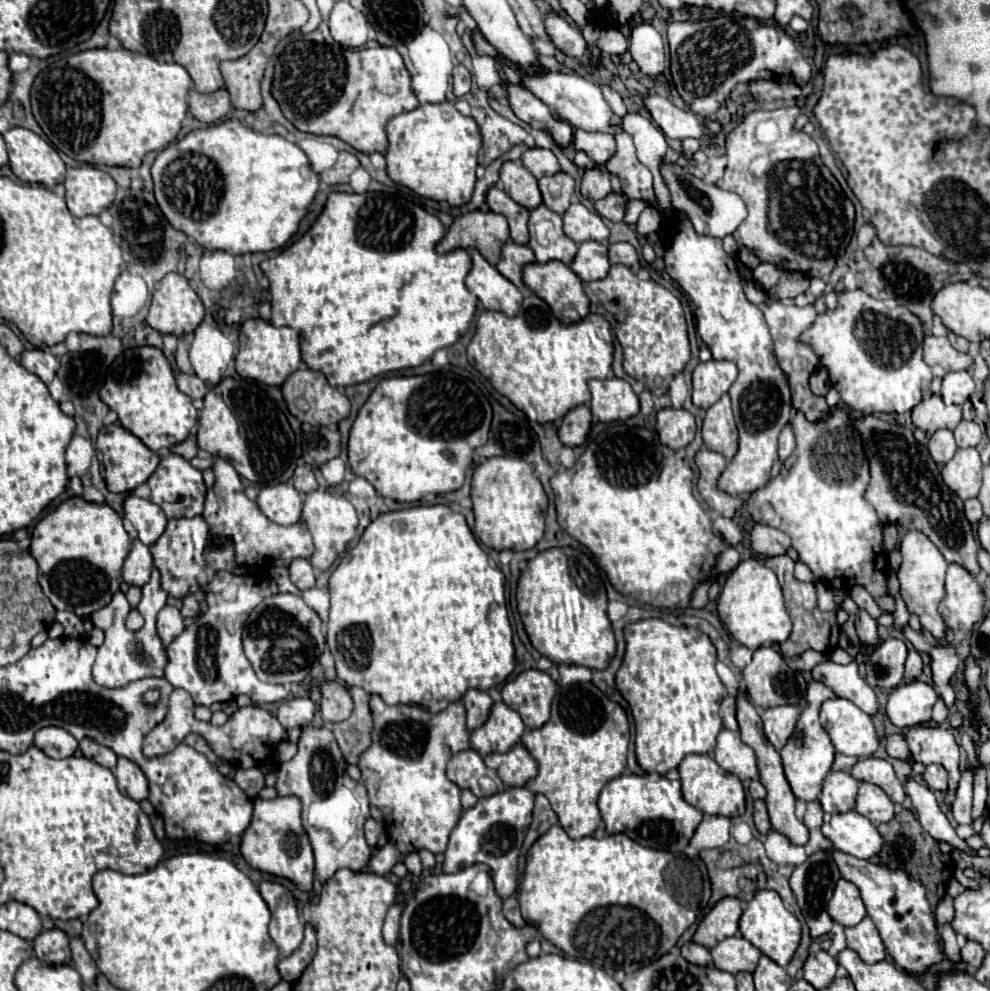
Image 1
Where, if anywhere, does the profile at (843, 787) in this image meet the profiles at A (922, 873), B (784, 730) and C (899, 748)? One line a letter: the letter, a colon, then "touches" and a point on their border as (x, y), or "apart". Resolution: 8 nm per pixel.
A: apart
B: apart
C: apart

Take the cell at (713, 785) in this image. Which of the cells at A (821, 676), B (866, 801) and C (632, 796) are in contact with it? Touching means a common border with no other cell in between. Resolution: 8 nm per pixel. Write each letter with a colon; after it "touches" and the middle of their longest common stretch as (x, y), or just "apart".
A: apart
B: apart
C: touches (687, 801)

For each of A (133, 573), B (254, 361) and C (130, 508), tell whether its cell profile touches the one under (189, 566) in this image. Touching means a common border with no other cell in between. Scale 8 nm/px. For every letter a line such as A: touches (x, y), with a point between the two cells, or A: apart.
A: touches (152, 555)
B: apart
C: touches (161, 533)

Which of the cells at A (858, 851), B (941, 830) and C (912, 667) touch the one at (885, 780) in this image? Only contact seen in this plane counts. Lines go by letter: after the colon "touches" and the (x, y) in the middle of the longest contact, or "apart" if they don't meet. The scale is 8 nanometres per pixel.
A: apart
B: touches (904, 789)
C: apart

